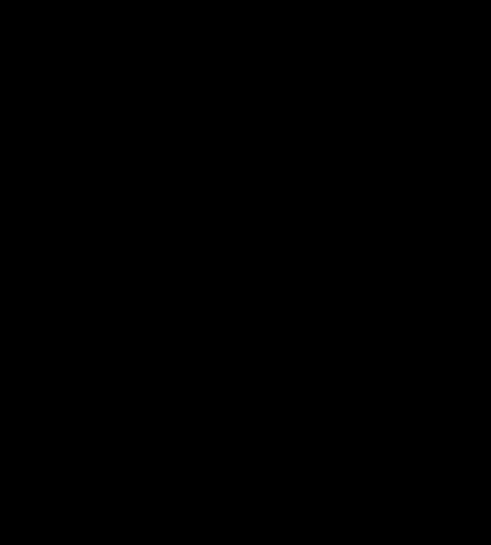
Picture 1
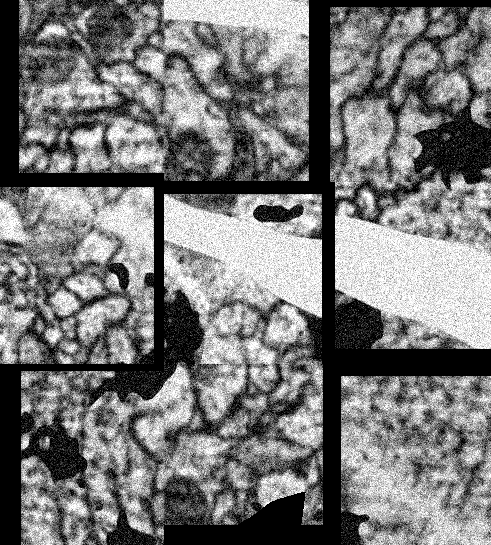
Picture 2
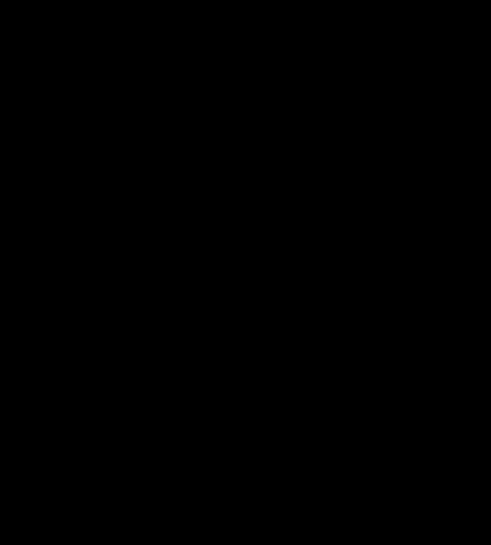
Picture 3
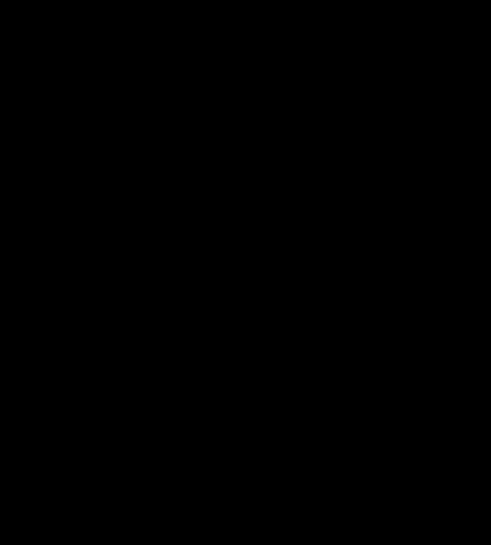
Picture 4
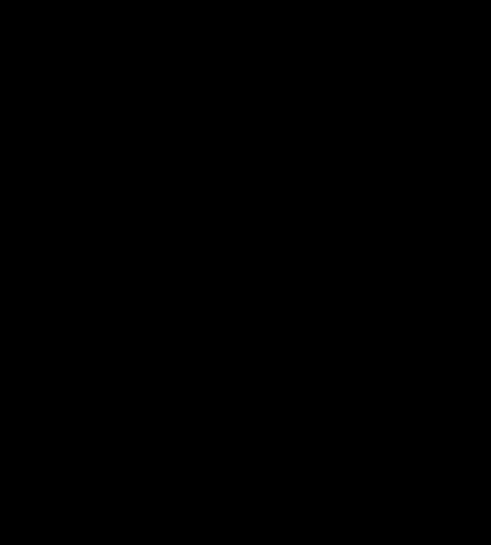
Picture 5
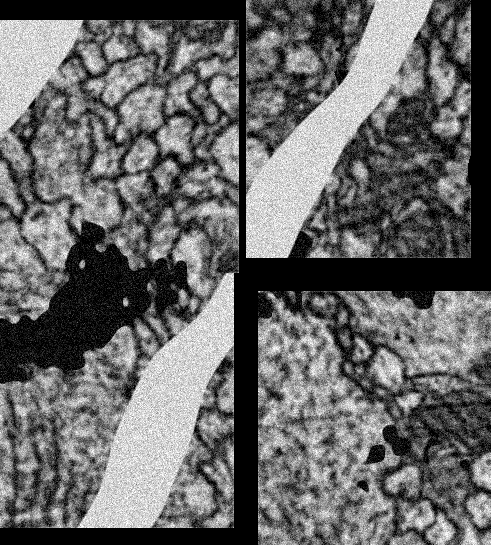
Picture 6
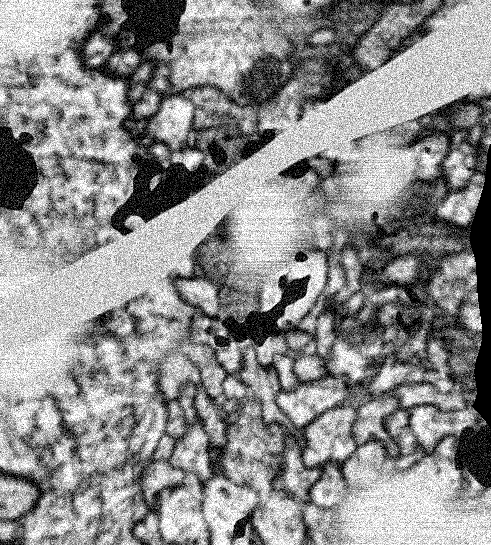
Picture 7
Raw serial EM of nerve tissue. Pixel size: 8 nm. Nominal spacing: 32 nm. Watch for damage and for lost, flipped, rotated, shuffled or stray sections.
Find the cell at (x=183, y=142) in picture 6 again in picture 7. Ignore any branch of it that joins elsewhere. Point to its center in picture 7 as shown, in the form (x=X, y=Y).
(x=362, y=467)

